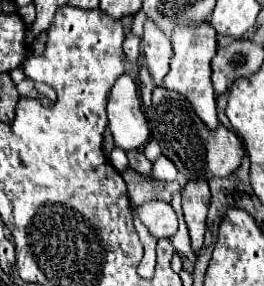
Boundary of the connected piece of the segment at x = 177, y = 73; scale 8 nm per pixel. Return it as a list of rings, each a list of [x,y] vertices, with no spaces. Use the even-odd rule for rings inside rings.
[[[202,23],[200,27],[176,27],[172,33],[172,47],[174,55],[170,59],[170,71],[164,79],[164,87],[168,91],[184,95],[192,103],[196,115],[204,121],[204,125],[216,129],[216,95],[210,81],[210,61],[216,55],[216,31],[208,23]]]

